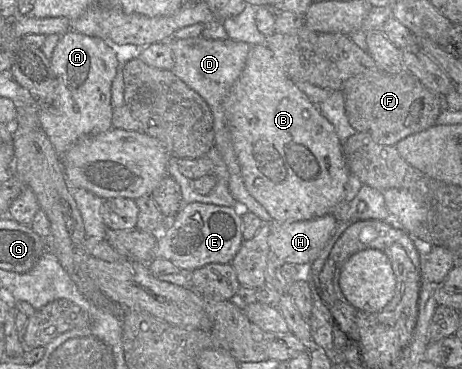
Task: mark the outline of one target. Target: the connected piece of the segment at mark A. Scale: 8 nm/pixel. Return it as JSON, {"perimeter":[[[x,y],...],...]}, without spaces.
{"perimeter":[[[72,29],[60,36],[51,57],[57,87],[53,103],[40,107],[42,130],[61,158],[81,139],[112,128],[111,85],[119,62],[113,48],[104,40]]]}

